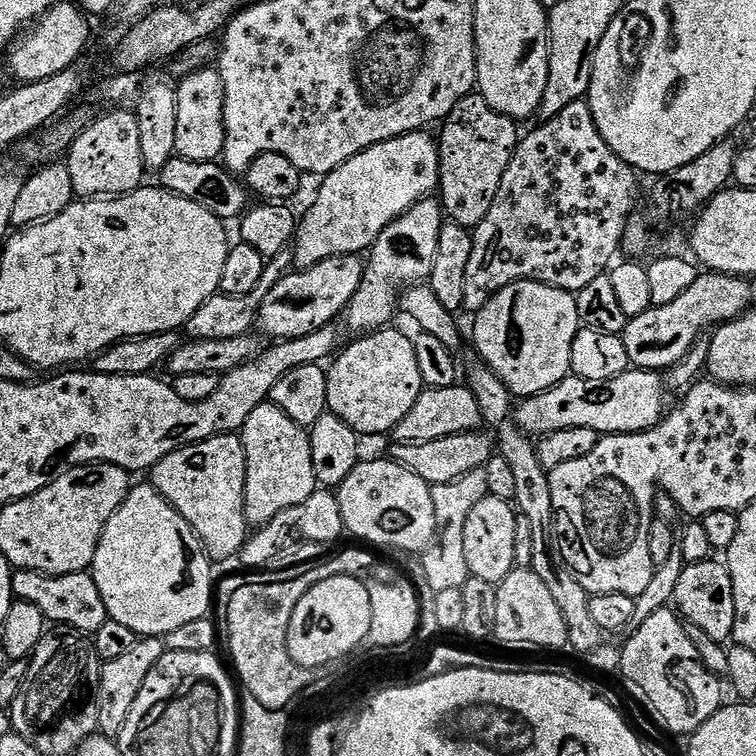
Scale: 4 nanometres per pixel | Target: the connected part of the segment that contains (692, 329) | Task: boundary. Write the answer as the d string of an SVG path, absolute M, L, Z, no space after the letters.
M712 272L709 274L701 274L694 282L694 286L690 286L678 298L674 298L674 302L669 304L658 304L649 306L643 310L637 311L636 316L628 324L628 329L623 329L622 335L628 346L628 354L631 363L636 366L647 366L653 370L659 369L663 360L672 360L671 362L679 362L681 358L692 348L695 340L701 339L705 335L704 327L707 324L711 326L719 325L721 322L727 322L740 315L749 307L748 304L752 300L752 288L744 280L739 280L736 276L723 276L720 272Z

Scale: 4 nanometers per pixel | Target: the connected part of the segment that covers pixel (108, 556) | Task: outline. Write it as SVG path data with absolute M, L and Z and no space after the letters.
M139 484L129 491L128 497L118 506L110 522L106 522L100 535L100 544L96 547L94 557L94 572L100 587L111 599L113 596L116 600L137 604L152 616L165 616L168 620L179 622L203 618L209 613L208 607L212 604L212 556L208 553L209 541L202 535L201 529L196 529L154 485Z

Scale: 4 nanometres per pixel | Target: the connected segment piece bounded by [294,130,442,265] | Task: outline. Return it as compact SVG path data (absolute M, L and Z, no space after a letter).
M404 130L381 138L331 169L333 172L321 182L320 189L316 192L312 209L302 216L298 224L294 249L296 248L297 258L304 260L300 262L305 265L317 264L331 256L360 254L371 249L372 243L380 237L382 230L386 230L386 226L390 226L390 222L394 222L397 216L433 193L430 191L437 189L441 172L440 145L435 135L432 137L430 133L420 131L424 130Z

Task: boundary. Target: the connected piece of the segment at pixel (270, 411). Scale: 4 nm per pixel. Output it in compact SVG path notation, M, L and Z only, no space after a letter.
M272 403L259 404L242 425L244 449L248 455L244 503L248 509L249 521L252 522L271 520L277 512L305 500L318 488L309 429L303 428L286 409Z

